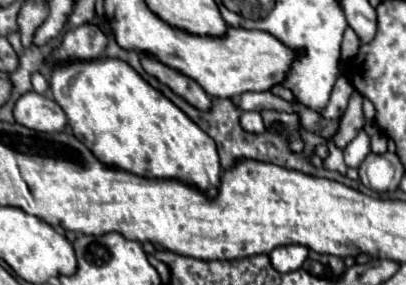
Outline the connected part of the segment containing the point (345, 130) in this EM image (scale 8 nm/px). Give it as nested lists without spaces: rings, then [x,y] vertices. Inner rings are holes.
[[[353,94],[349,100],[349,106],[345,110],[345,114],[339,118],[339,128],[337,132],[329,138],[339,150],[343,150],[355,136],[357,132],[363,128],[365,120],[363,120],[363,110],[361,110],[361,102],[363,98],[359,94]]]

